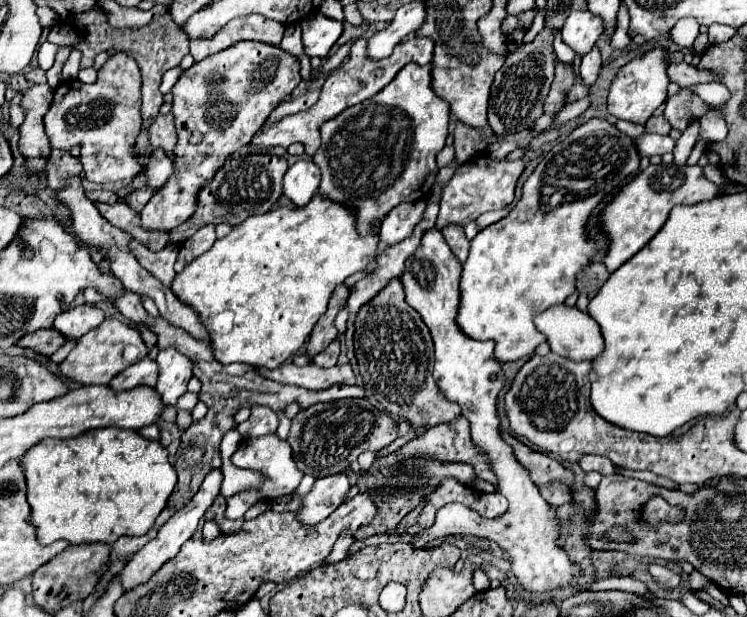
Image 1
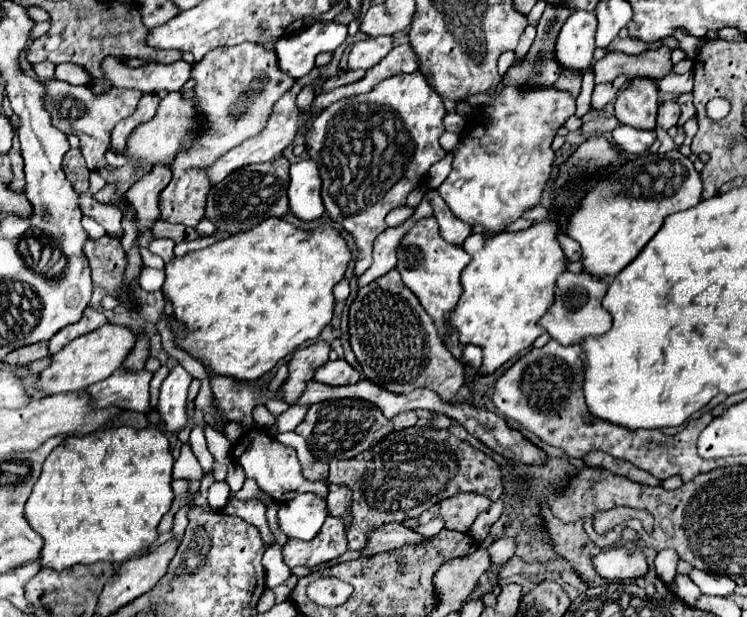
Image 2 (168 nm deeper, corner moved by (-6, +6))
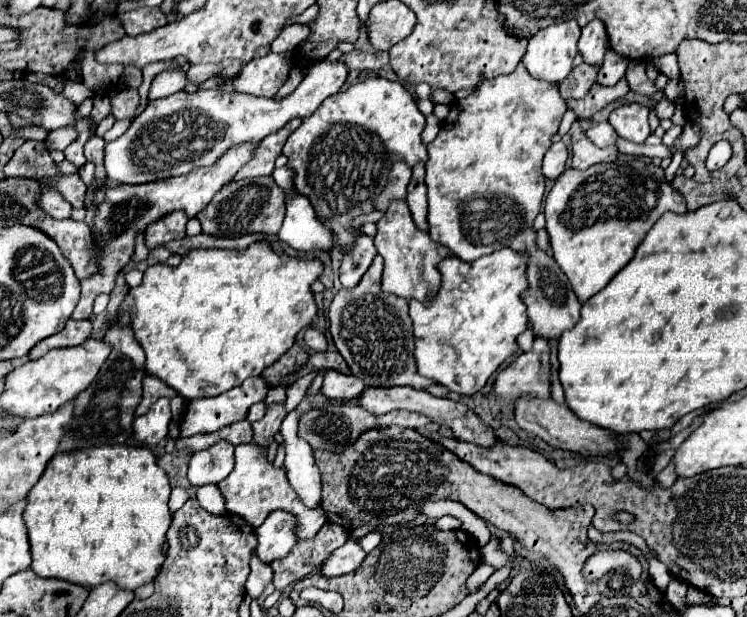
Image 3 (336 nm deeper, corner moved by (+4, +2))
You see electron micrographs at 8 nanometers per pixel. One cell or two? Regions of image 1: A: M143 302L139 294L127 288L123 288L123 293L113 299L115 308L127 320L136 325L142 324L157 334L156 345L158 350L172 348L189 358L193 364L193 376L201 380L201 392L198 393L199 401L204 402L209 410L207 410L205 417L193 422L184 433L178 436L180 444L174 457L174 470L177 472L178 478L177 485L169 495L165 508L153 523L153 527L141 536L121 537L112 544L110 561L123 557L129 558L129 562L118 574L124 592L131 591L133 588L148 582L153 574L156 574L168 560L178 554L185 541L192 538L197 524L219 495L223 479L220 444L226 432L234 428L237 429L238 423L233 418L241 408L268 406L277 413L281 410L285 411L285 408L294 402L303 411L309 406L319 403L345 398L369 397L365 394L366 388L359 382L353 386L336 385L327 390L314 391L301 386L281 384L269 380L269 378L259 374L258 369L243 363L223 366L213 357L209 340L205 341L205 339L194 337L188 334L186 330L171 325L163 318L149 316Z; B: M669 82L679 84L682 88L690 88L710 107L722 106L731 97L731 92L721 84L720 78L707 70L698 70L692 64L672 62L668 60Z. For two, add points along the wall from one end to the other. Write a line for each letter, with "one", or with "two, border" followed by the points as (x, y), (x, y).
A: two, border (220, 468), (212, 469), (185, 505), (157, 531), (152, 539), (129, 558)
B: two, border (718, 81), (697, 82), (689, 87)

